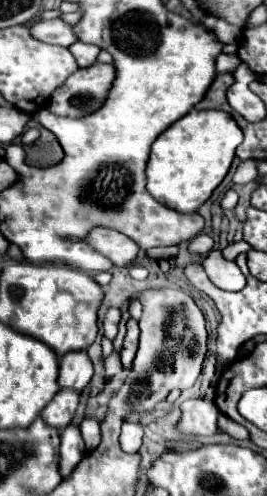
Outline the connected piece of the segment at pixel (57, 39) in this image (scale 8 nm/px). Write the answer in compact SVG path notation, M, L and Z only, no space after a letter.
M47 19L47 21L39 21L31 33L35 35L35 39L45 41L45 43L53 43L53 45L61 45L61 47L71 47L75 41L79 41L75 27L69 25L63 19Z

